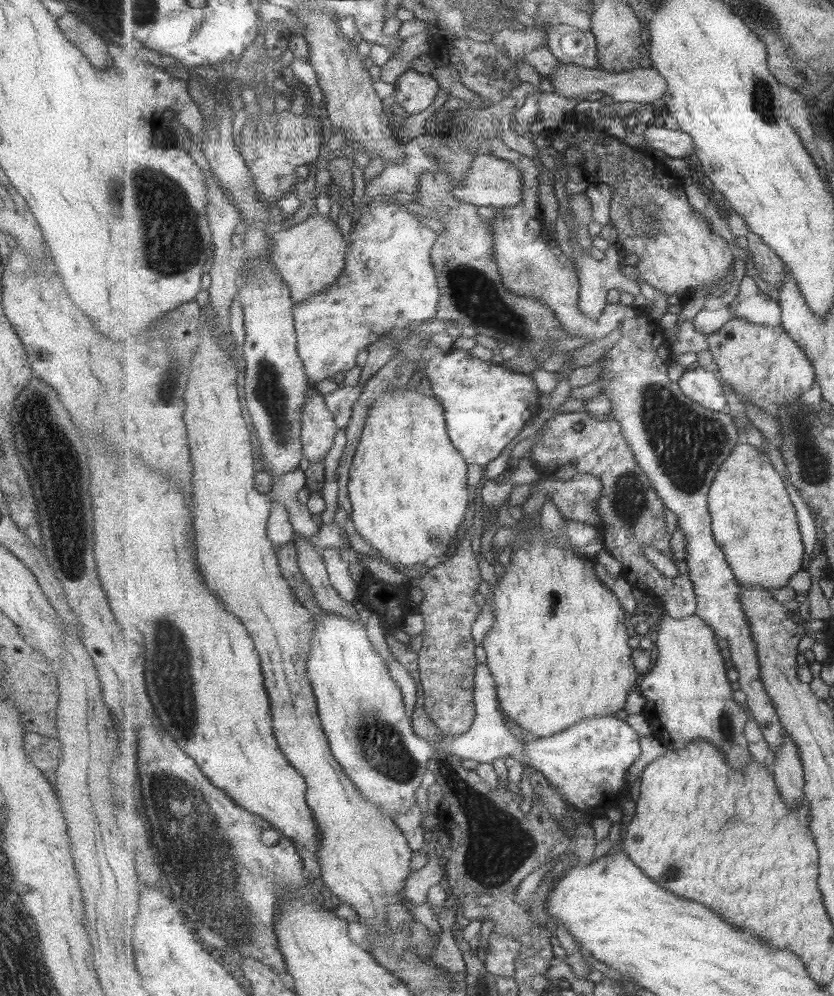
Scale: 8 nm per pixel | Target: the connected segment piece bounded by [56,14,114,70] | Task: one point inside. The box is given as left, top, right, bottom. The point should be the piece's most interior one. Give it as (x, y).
(98, 51)

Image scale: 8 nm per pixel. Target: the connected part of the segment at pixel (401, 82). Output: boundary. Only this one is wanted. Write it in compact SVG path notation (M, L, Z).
M407 70L397 79L394 102L409 115L416 115L435 102L440 86L430 76Z

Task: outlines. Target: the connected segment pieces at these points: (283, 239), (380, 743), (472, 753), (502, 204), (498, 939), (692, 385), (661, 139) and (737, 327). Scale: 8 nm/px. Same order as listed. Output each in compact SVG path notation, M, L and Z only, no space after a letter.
M328 214L311 218L295 228L271 233L271 237L268 260L291 289L295 305L337 284L346 269L347 242Z
M328 610L321 613L321 619L314 618L314 621L318 628L312 640L308 670L332 753L364 798L395 819L409 812L418 802L417 791L421 788L425 772L430 770L432 758L438 754L438 744L415 734L411 717L405 713L401 688L391 678L383 658L371 647L363 622L349 621Z
M488 661L478 663L475 673L475 697L476 702L476 721L475 726L467 731L467 734L449 736L448 741L442 742L442 748L448 752L463 758L465 760L475 760L478 763L491 763L499 758L512 758L517 760L523 768L532 766L543 775L549 782L562 790L563 798L567 804L574 804L579 810L591 814L593 818L606 817L609 808L621 808L626 796L629 796L631 787L626 780L627 771L635 764L642 753L642 738L639 733L627 722L615 718L615 715L584 718L579 724L545 738L531 739L530 741L520 741L515 736L506 723L502 712L500 711L500 701L498 701L498 691L496 680L489 668Z
M493 154L478 155L470 168L466 180L454 187L452 193L463 202L479 206L493 206L505 209L521 204L524 199L524 178L522 172L512 162Z
M506 934L489 935L488 951L483 955L486 967L491 974L513 978L515 976L515 958L520 953L520 942Z
M698 366L686 371L678 384L689 398L708 409L721 411L725 408L725 388L715 371L708 367Z
M646 124L644 136L644 144L665 153L669 157L685 159L696 153L693 138L680 128L671 130L665 128L664 125Z
M738 317L728 322L718 333L707 336L708 350L711 351L713 362L717 365L722 379L742 400L750 400L752 404L766 414L775 416L777 408L800 400L804 393L816 386L816 370L811 360L801 351L798 342L782 327L753 324L746 318Z

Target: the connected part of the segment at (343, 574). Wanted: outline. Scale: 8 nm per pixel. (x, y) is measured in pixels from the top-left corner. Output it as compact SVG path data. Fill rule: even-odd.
M327 549L322 552L327 563L331 585L349 604L355 604L360 600L360 597L357 597L357 593L360 593L361 585L355 584L355 578L353 578L353 574L349 570L349 564L344 562L343 558L337 558L339 549Z

